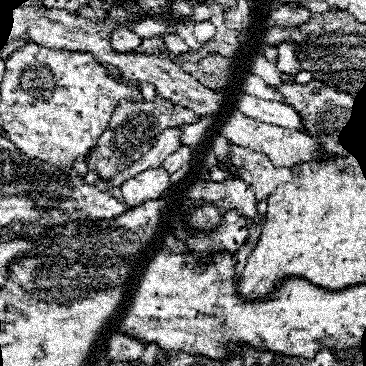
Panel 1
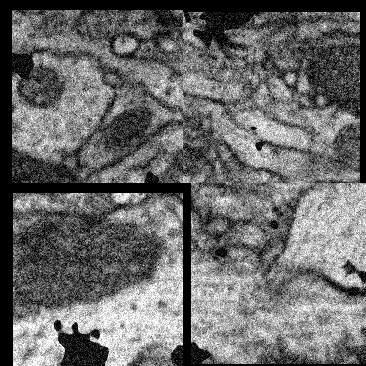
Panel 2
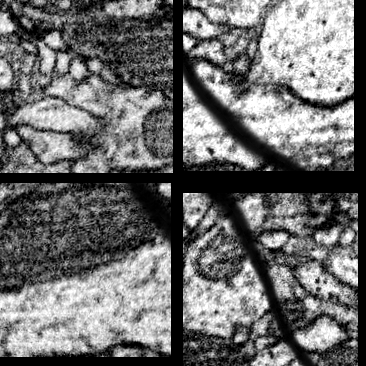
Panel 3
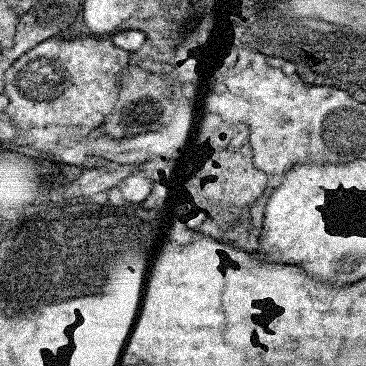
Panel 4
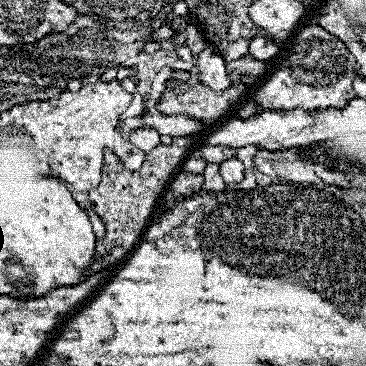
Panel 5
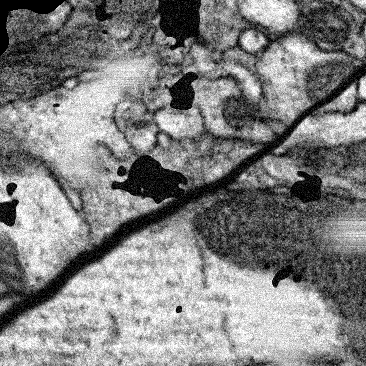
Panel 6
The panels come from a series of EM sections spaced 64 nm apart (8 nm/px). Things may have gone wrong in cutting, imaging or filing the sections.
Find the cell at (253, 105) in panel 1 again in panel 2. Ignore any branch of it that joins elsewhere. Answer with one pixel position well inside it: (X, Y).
(268, 128)

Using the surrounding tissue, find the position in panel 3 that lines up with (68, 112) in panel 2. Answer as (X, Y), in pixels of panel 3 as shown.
(242, 285)

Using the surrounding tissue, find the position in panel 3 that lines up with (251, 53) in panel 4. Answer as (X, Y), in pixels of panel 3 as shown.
(68, 57)

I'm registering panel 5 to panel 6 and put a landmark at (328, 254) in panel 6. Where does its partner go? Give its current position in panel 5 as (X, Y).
(324, 253)

